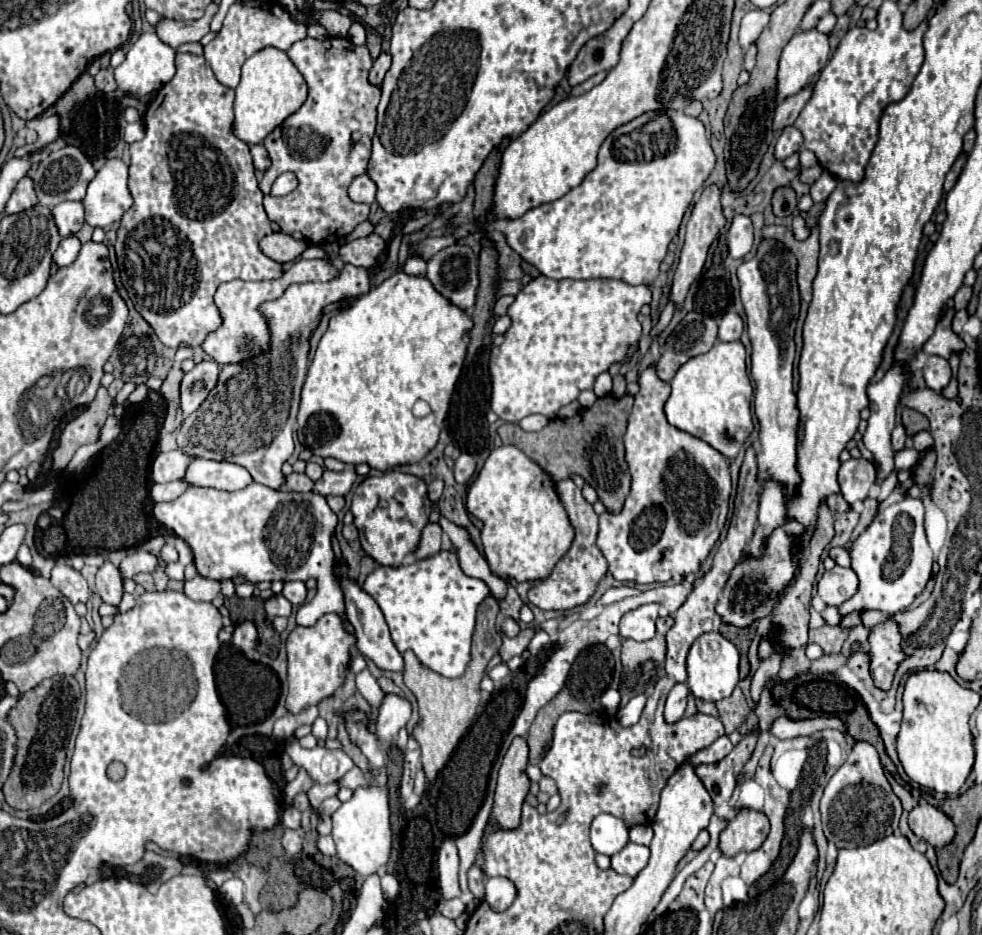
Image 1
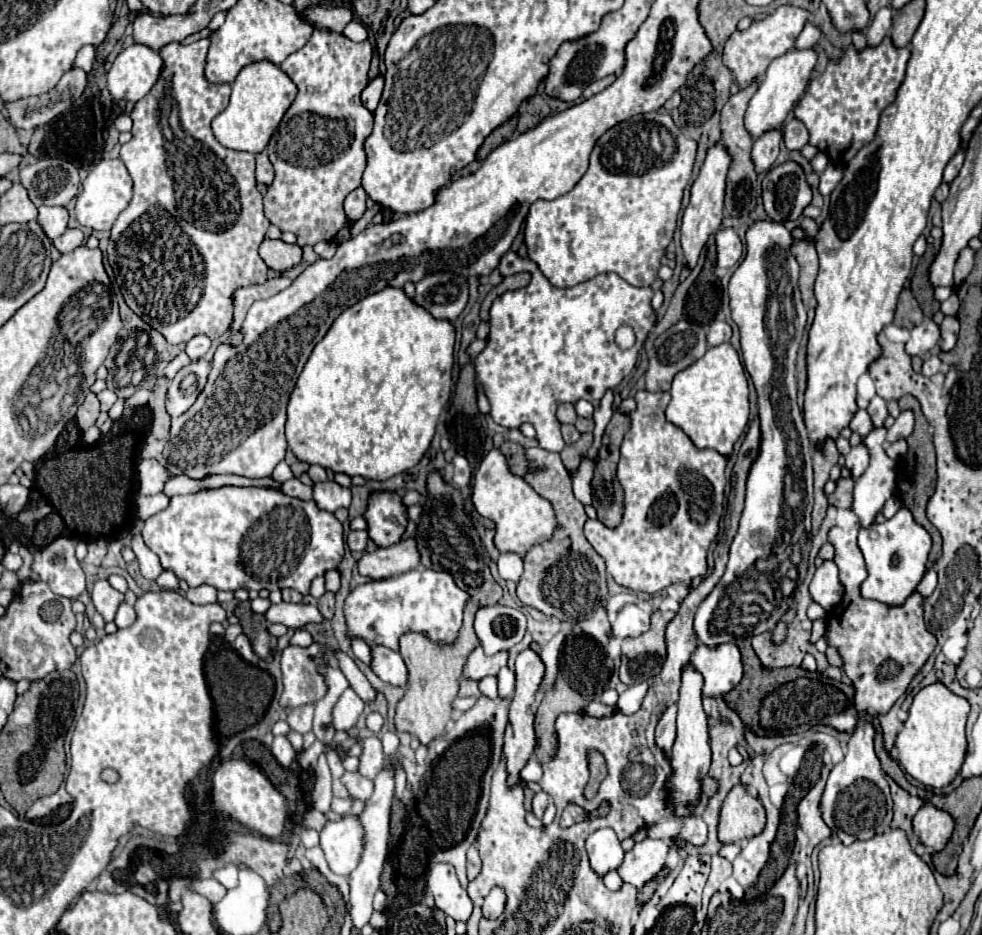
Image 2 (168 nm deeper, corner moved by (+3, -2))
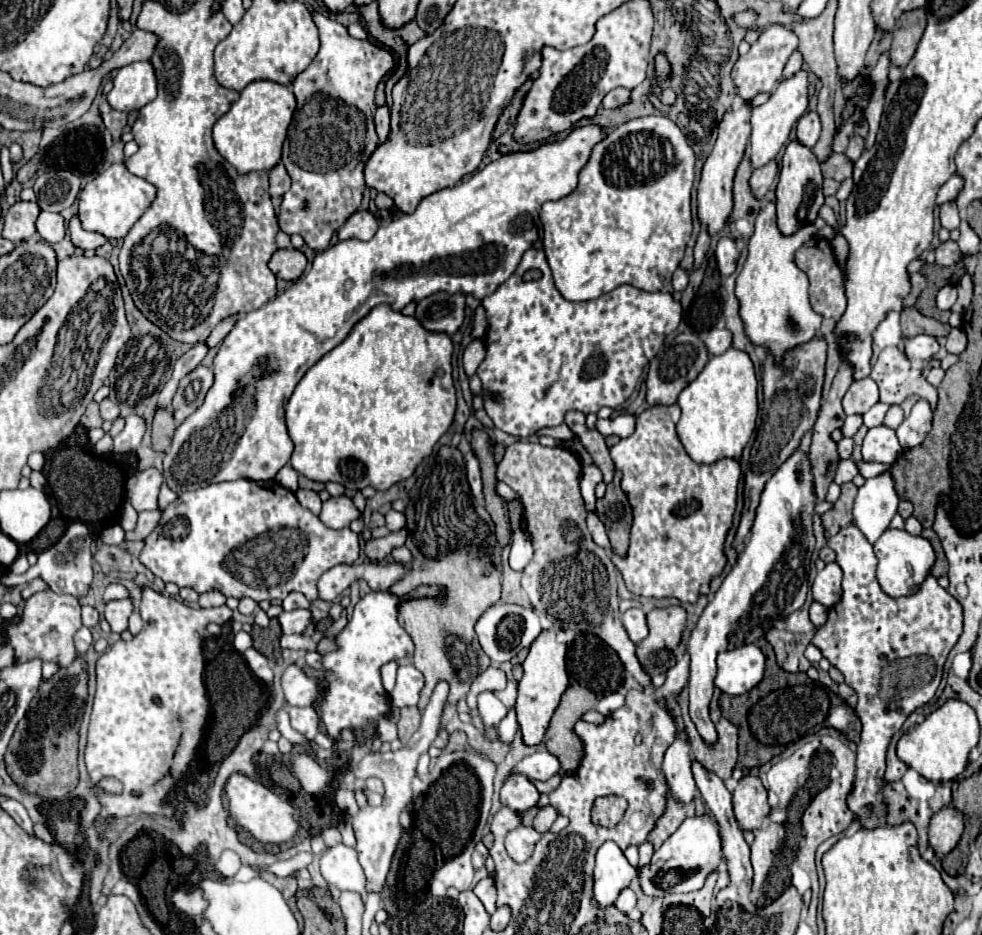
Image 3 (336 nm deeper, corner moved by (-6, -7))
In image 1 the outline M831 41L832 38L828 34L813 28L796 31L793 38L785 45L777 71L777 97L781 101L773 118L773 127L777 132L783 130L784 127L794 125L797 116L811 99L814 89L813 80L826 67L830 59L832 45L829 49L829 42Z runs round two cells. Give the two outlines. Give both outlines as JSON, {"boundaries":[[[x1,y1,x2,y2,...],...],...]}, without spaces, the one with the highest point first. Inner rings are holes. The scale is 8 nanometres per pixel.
{"boundaries":[[[816,28,795,32,779,60,777,97,780,101,813,83,830,59,831,41,828,34]],[[810,83,803,87,801,91,795,93,795,95,790,95,780,102,773,118,774,130,779,132,784,127,795,124,797,116,801,114,801,110,805,107,809,99,811,99,813,89,814,84]]]}

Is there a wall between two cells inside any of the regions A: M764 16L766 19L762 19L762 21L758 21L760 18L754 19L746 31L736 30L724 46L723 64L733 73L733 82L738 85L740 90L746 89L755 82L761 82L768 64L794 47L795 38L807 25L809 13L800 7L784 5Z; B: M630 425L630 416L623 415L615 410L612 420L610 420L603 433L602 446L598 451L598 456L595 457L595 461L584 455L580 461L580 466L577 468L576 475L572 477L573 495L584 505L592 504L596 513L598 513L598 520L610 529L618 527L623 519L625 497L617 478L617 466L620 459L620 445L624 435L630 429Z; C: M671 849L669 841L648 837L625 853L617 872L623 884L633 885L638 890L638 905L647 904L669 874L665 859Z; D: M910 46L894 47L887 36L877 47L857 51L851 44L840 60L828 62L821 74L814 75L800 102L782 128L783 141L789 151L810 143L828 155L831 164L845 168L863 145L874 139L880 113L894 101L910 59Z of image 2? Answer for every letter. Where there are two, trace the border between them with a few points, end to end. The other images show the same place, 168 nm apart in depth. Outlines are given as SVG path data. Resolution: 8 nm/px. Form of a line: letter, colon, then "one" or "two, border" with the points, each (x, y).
A: one
B: two, border (595, 461), (594, 474), (590, 482), (592, 503)
C: two, border (666, 865), (658, 875), (654, 876), (638, 890)
D: two, border (791, 115), (795, 116), (805, 126), (809, 135), (809, 142)

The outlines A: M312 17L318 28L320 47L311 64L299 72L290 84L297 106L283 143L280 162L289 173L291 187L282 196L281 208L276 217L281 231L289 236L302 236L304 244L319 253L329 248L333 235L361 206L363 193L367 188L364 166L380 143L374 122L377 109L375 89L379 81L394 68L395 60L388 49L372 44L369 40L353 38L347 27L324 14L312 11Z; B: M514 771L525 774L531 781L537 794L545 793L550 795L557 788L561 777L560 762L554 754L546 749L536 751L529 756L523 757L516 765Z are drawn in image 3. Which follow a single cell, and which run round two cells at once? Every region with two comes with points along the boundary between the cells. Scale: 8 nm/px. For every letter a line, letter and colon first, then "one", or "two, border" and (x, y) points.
A: one
B: two, border (560, 773), (544, 781), (535, 780), (533, 782)

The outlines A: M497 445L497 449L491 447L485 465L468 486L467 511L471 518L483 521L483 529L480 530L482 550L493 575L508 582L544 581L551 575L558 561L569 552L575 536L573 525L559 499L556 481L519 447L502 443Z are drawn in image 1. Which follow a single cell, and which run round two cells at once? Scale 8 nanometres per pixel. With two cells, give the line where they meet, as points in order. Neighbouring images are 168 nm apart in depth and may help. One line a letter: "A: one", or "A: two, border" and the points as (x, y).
A: one

